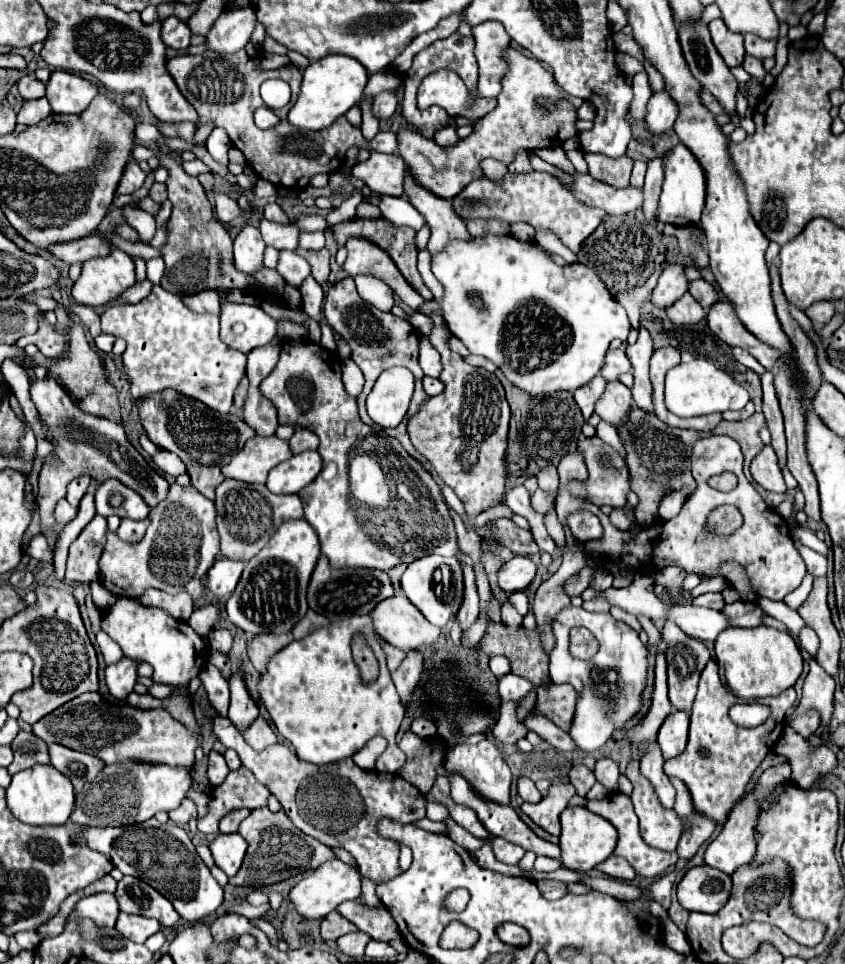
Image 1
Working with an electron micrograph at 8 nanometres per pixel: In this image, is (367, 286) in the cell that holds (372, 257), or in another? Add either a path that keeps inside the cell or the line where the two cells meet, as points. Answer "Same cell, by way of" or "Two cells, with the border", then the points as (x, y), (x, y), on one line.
Two cells, with the border (355, 279), (357, 277), (360, 277), (361, 275), (373, 276), (374, 278), (378, 278), (378, 280), (385, 282), (385, 285), (390, 286), (395, 295)

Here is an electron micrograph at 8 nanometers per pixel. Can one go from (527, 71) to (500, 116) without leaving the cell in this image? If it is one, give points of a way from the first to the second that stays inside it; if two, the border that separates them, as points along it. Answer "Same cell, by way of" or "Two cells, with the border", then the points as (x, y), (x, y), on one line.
Same cell, by way of (520, 97)

